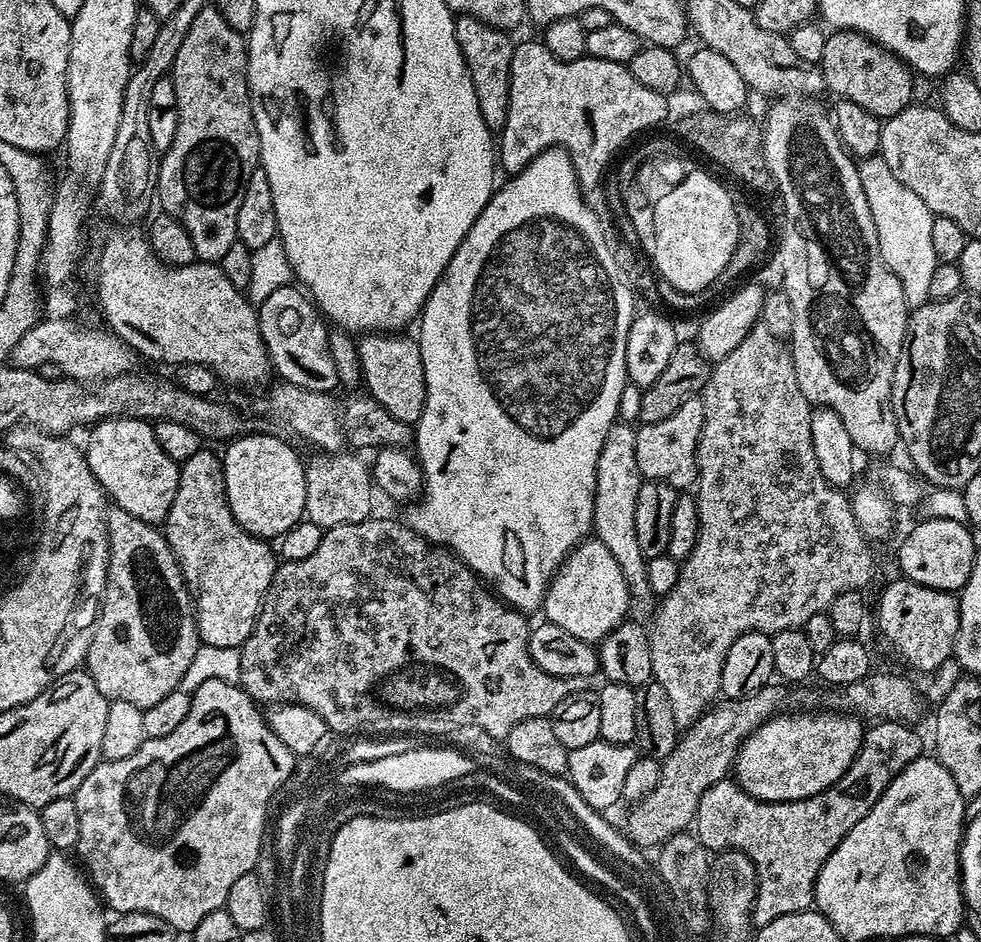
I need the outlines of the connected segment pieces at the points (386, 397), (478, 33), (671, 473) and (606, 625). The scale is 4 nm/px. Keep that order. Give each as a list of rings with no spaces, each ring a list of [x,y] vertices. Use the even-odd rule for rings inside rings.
[[[364,334],[359,337],[356,350],[361,360],[362,384],[365,389],[368,387],[367,395],[386,410],[390,410],[394,418],[415,426],[420,420],[426,402],[426,374],[422,366],[419,343],[413,337],[411,340],[410,337],[404,335],[408,334]]]
[[[456,16],[456,37],[470,74],[474,82],[474,94],[478,94],[478,110],[482,110],[482,122],[493,134],[503,132],[506,126],[506,114],[510,110],[510,62],[514,40],[502,28],[495,28],[473,16]]]
[[[694,395],[678,406],[670,418],[662,422],[640,424],[636,428],[636,445],[634,454],[638,458],[638,470],[644,480],[666,482],[666,486],[677,490],[688,490],[697,483],[696,451],[704,425],[704,401]]]
[[[585,538],[568,553],[560,569],[553,576],[542,605],[543,619],[549,624],[589,642],[607,638],[619,624],[625,623],[630,593],[614,554],[595,538]]]

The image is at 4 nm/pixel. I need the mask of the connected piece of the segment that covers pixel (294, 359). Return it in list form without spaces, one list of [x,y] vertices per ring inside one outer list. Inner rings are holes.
[[[289,286],[274,290],[274,294],[266,298],[266,302],[258,305],[258,315],[260,333],[271,367],[275,375],[276,372],[280,375],[277,377],[283,383],[302,386],[315,392],[332,394],[337,391],[339,378],[328,345],[329,325],[315,303],[299,287]]]

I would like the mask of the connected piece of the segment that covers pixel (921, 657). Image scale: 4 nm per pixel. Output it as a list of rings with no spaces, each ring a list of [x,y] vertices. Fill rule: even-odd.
[[[899,578],[884,588],[880,601],[874,604],[874,620],[880,623],[880,632],[920,672],[932,672],[951,661],[960,625],[960,602],[951,592],[934,590]]]

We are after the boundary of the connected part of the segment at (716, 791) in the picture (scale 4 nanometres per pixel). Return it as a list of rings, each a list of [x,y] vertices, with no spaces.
[[[882,720],[873,723],[865,731],[864,741],[860,744],[860,753],[854,762],[824,792],[811,796],[805,800],[791,800],[785,804],[770,804],[766,800],[756,800],[745,792],[735,779],[725,778],[702,794],[702,802],[698,802],[698,810],[694,821],[694,835],[708,850],[731,850],[746,852],[756,867],[756,901],[752,907],[752,923],[759,926],[774,922],[774,918],[782,918],[786,914],[806,912],[813,907],[816,898],[816,879],[820,867],[830,858],[830,854],[866,818],[866,814],[882,798],[882,794],[890,786],[894,777],[902,769],[917,760],[922,754],[920,736],[915,732],[915,727],[898,720]]]

